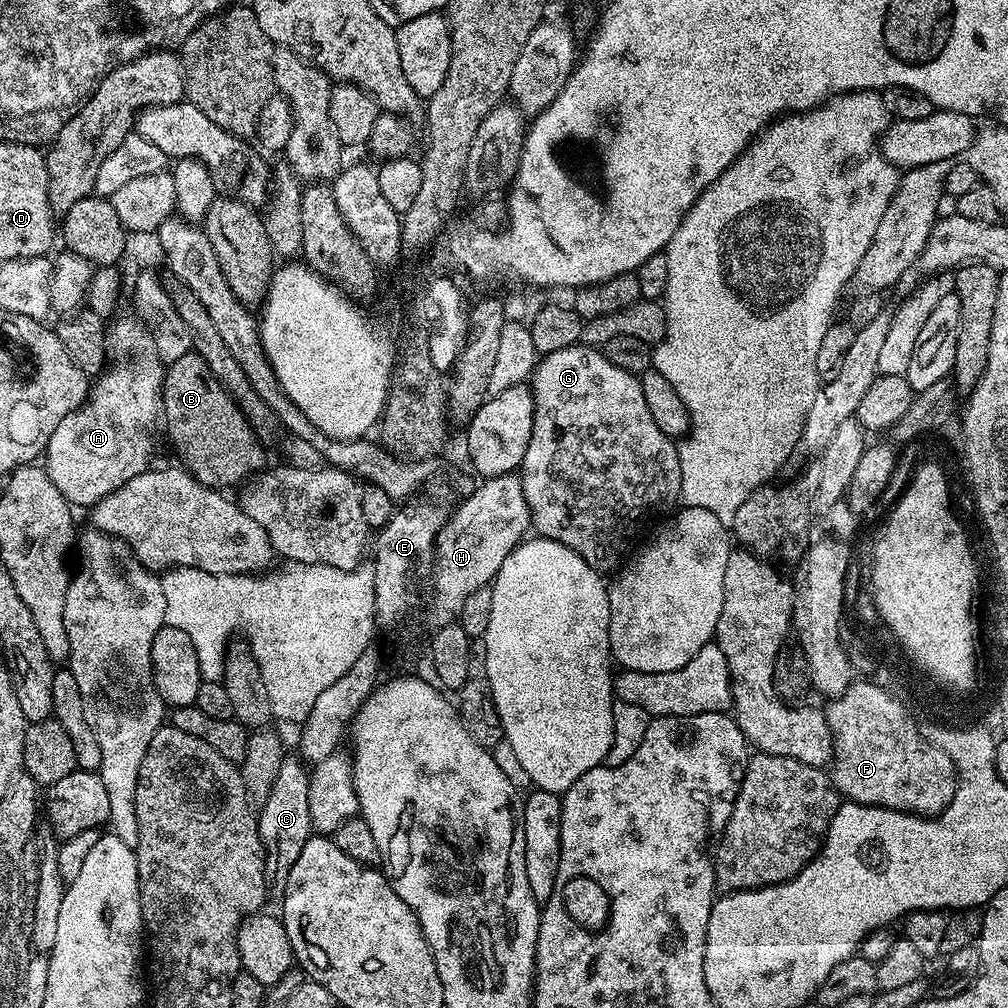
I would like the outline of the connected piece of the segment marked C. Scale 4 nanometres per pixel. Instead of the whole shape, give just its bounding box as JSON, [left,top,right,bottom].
[258,759,314,898]

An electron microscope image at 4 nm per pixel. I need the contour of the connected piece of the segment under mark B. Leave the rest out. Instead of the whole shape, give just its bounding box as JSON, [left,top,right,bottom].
[162,350,265,490]

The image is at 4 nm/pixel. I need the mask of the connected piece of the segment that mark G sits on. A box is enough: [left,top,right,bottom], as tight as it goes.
[518,342,682,574]

